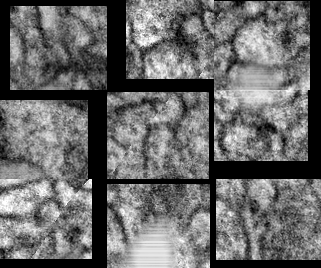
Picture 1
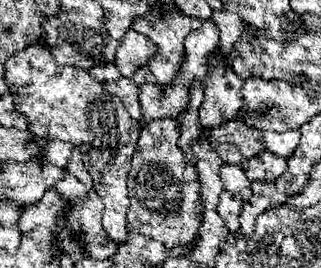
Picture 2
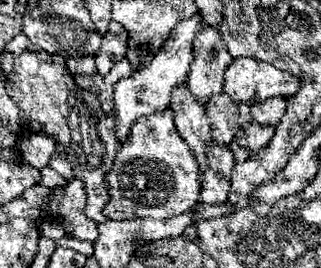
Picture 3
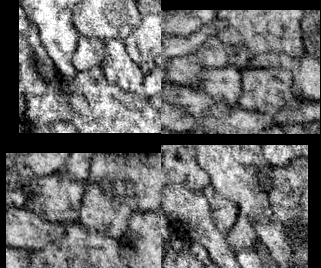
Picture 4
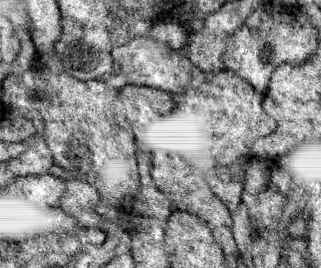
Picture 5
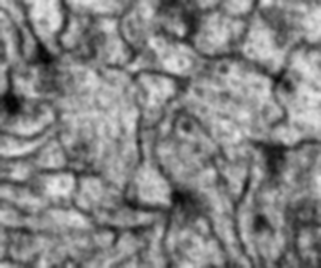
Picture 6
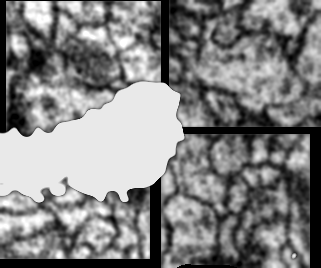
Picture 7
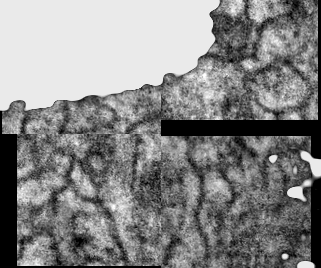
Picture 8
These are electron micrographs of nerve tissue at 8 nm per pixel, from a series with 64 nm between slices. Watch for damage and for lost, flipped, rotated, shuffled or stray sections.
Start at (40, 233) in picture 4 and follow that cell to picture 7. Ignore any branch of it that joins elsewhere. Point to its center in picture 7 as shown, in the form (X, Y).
(148, 66)

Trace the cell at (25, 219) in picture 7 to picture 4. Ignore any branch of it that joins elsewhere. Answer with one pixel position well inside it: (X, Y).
(239, 125)

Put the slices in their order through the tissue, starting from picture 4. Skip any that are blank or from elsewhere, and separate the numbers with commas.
4, 6, 5, 7, 1, 8, 2, 3

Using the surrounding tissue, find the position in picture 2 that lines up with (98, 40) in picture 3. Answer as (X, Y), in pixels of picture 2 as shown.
(113, 47)

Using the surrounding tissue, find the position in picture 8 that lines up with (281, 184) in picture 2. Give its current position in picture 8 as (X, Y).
(258, 182)

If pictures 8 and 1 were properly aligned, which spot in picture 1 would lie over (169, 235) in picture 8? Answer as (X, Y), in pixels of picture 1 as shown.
(204, 240)

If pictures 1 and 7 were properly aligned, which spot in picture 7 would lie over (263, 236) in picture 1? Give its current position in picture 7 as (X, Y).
(233, 224)

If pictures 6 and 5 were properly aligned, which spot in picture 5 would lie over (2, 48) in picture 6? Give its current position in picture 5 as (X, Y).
(0, 56)

